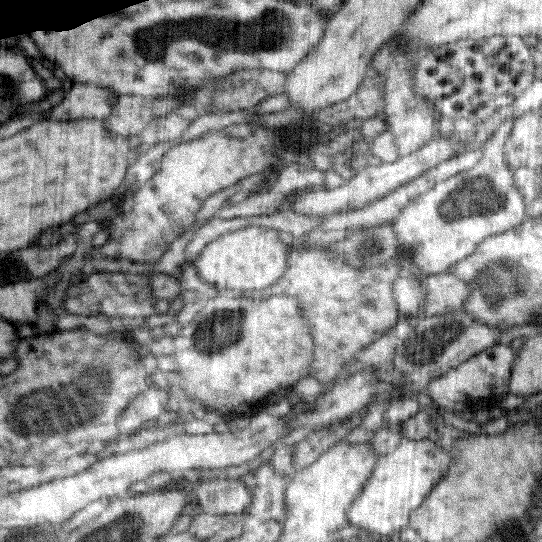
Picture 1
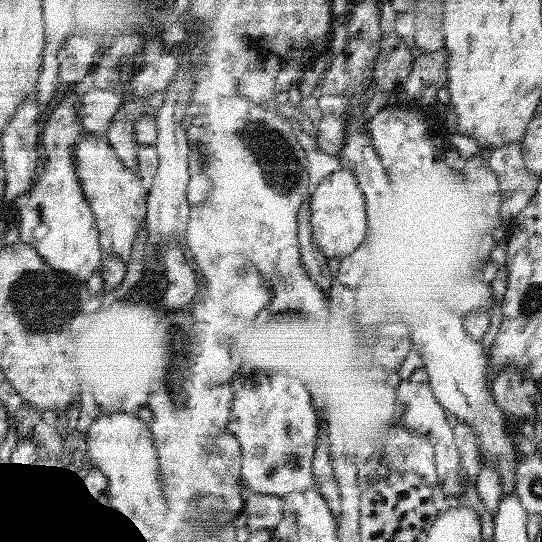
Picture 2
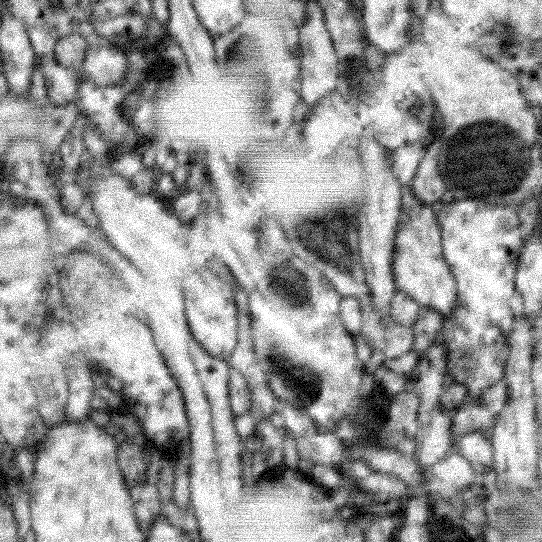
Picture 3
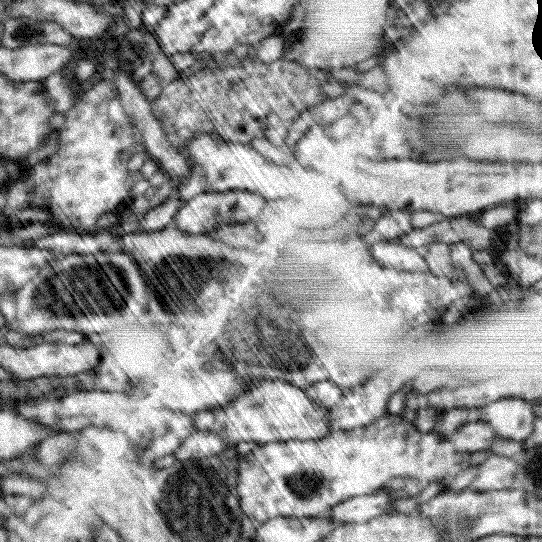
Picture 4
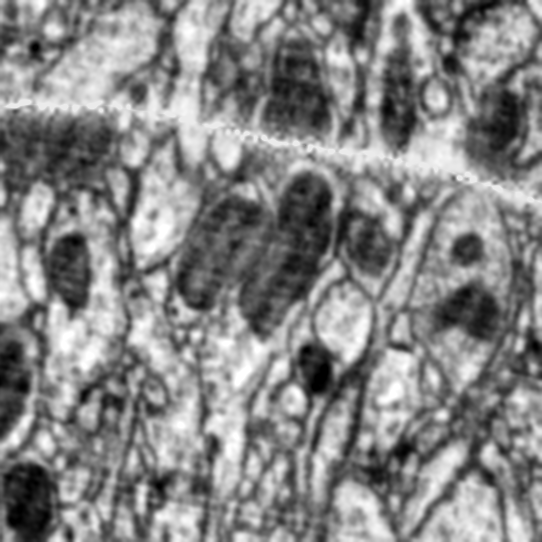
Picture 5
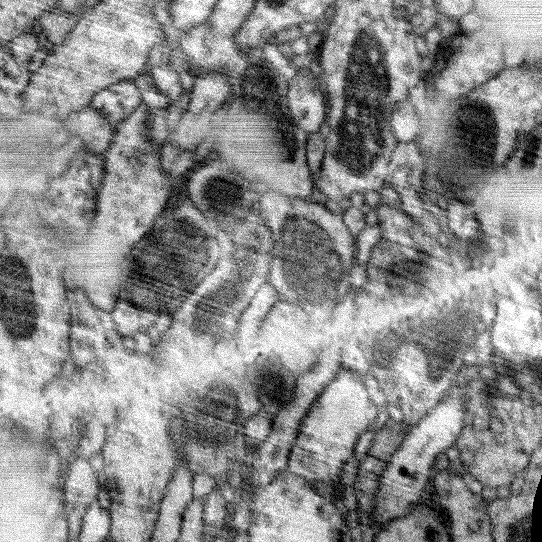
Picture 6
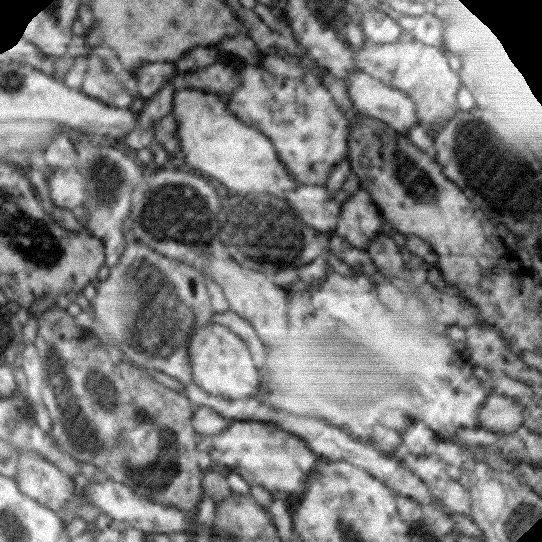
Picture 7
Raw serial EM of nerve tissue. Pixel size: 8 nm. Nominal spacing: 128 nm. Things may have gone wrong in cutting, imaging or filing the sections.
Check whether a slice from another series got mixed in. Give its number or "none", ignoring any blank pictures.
none

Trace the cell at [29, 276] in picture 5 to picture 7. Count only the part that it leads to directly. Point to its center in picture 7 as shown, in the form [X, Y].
[371, 98]

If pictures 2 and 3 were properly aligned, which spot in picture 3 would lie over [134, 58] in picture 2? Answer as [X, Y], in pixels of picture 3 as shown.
[436, 420]

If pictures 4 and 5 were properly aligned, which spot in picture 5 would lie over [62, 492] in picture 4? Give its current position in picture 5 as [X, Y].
[116, 27]

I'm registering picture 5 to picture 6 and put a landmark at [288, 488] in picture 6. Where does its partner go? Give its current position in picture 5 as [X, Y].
[335, 476]

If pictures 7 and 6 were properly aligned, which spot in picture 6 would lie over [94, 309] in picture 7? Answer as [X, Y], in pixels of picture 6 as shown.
[348, 222]

